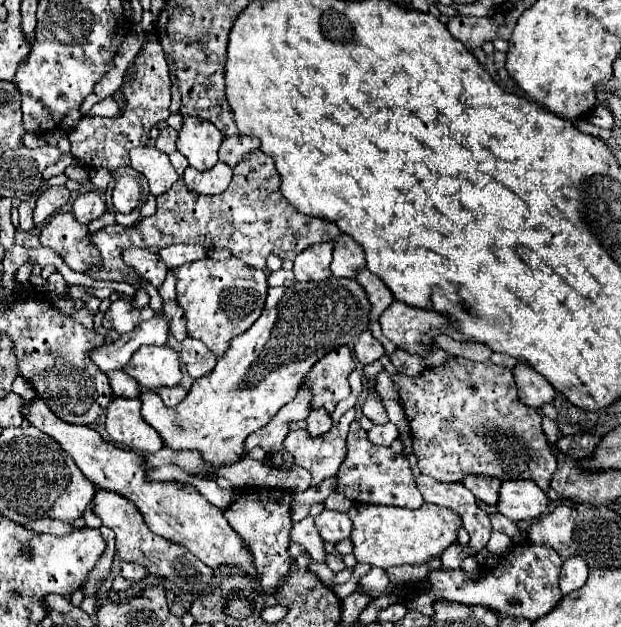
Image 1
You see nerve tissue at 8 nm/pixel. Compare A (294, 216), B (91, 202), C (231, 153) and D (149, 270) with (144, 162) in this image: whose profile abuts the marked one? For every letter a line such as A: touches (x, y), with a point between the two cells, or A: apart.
A: touches (168, 189)
B: apart
C: apart
D: apart

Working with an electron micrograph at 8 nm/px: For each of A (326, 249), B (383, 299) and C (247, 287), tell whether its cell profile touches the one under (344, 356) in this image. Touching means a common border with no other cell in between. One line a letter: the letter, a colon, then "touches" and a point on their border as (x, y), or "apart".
A: apart
B: apart
C: apart

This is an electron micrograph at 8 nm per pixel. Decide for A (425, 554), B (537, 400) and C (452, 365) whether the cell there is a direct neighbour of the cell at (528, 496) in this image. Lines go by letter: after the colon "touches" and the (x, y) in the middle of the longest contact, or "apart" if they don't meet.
A: apart
B: apart
C: touches (529, 481)

